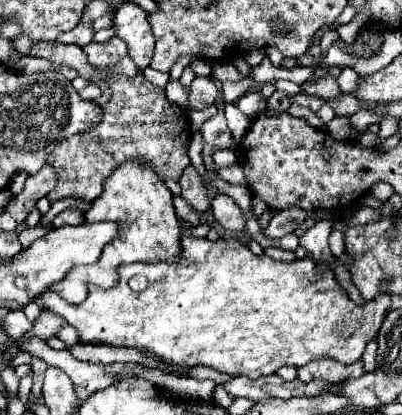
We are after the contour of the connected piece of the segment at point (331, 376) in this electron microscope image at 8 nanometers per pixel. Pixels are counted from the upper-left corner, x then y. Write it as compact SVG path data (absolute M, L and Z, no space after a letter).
M332 359L312 361L304 367L298 367L298 379L312 379L312 381L326 381L326 383L342 383L348 379L356 379L364 375L362 359L350 365L342 365Z

